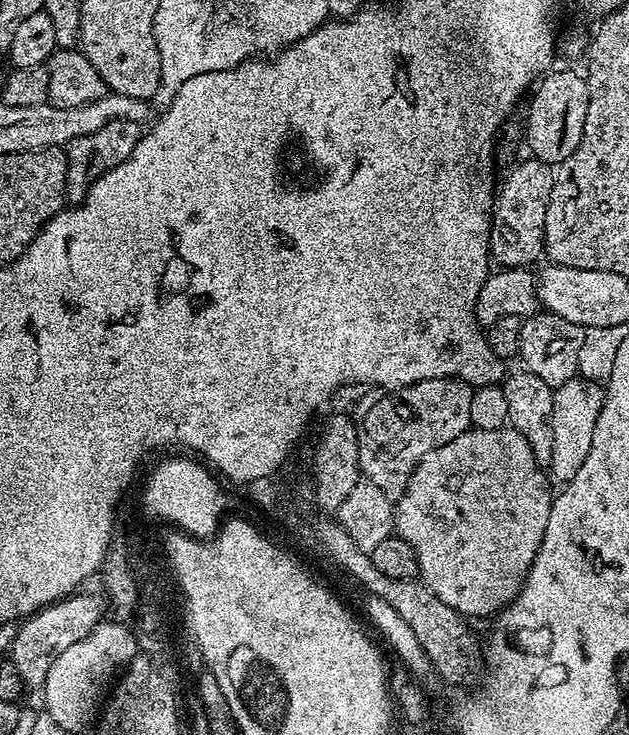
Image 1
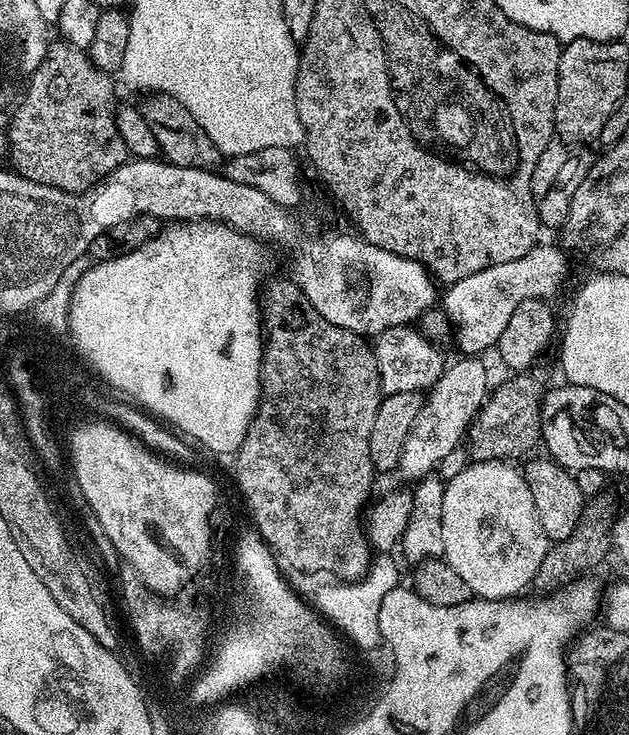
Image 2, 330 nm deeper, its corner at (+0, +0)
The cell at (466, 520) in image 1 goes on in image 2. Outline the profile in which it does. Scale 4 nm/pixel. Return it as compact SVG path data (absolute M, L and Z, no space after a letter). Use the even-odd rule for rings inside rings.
M477 460L469 462L460 474L445 483L442 498L443 559L466 582L473 597L481 600L510 600L521 595L525 587L540 573L550 541L538 522L530 486L519 467L502 460Z

